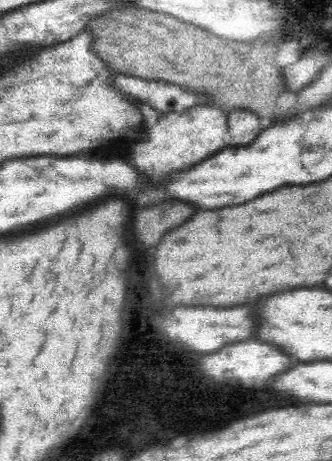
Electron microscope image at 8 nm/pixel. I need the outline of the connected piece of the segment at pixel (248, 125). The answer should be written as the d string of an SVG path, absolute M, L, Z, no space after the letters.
M240 108L228 112L228 126L232 145L246 146L261 132L264 124L251 110Z

